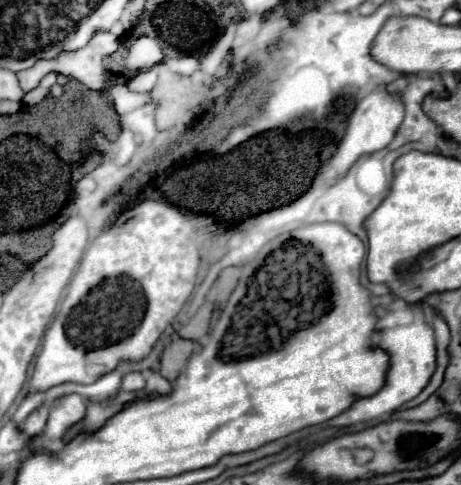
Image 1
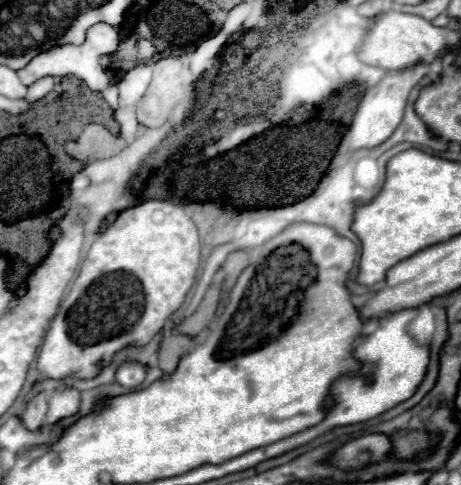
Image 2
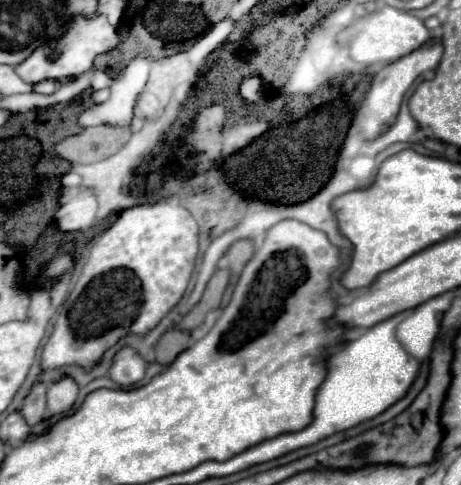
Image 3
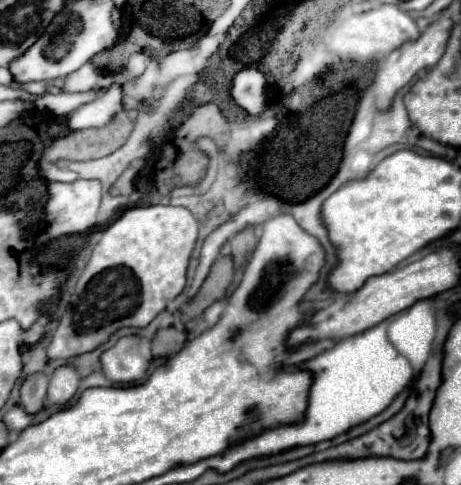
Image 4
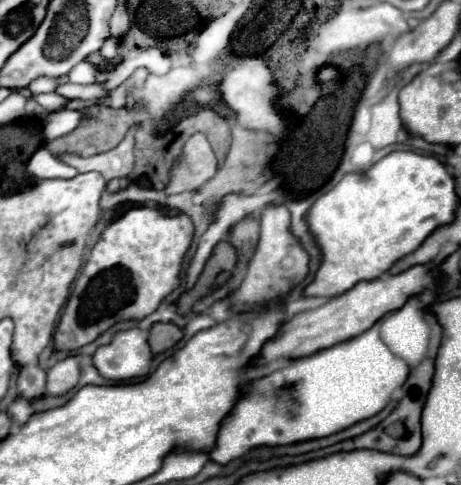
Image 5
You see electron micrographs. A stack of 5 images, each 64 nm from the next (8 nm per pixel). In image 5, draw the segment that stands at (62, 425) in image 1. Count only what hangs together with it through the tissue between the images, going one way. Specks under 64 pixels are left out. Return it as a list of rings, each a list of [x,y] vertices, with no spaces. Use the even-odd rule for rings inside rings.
[[[74,354],[74,356],[68,356],[60,362],[56,362],[46,374],[46,392],[52,394],[52,396],[60,396],[60,394],[66,394],[68,390],[72,390],[78,382],[78,376],[80,376],[80,354]]]

